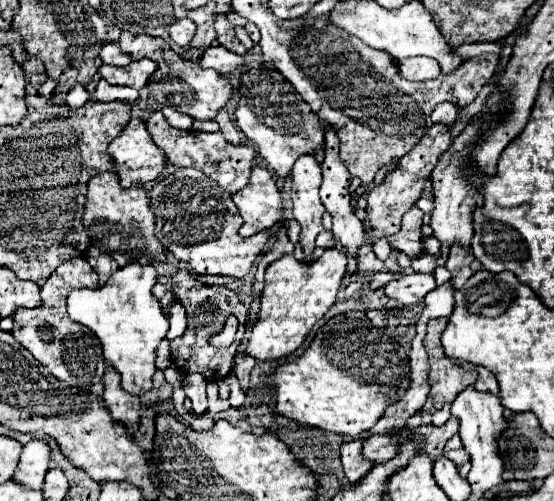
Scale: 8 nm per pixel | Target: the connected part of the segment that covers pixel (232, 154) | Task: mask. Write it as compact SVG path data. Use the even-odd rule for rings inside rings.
M155 111L151 119L147 121L147 129L153 135L153 141L157 147L161 147L167 155L167 161L173 167L193 167L203 171L207 177L215 179L221 187L225 187L229 193L241 191L249 183L249 175L253 169L255 149L251 145L231 145L223 133L201 133L201 131L181 131L171 127L161 111Z

